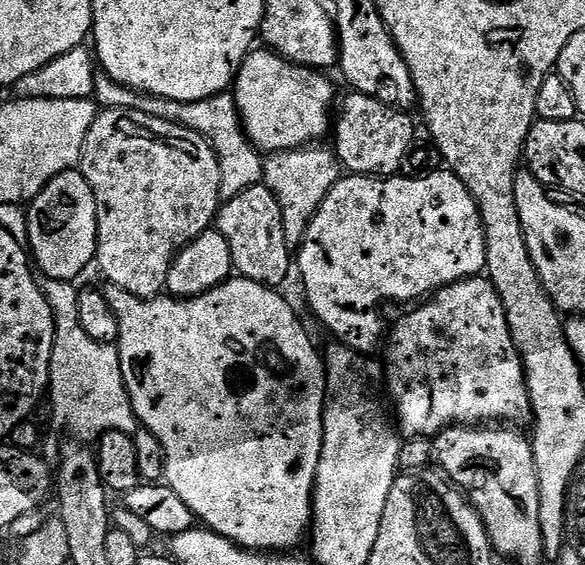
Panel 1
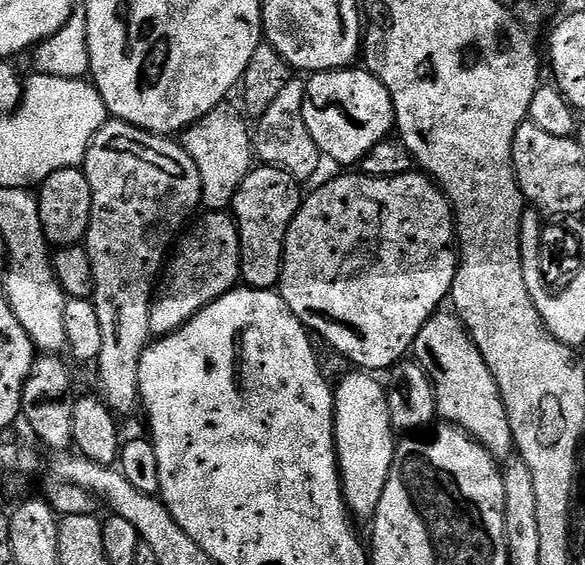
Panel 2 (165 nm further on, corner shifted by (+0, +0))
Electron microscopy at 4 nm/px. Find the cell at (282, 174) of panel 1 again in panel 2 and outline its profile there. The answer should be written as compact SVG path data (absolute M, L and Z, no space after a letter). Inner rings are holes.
M292 80L271 97L266 114L254 124L254 156L261 165L277 168L301 182L307 182L320 168L322 157L302 118L305 81Z

